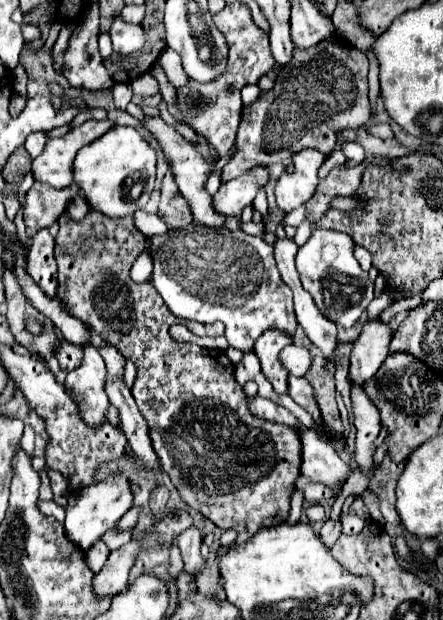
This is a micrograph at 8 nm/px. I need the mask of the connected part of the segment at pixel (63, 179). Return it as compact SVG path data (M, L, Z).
M87 120L85 124L71 128L65 136L47 140L41 156L33 160L35 180L55 188L69 188L73 182L73 160L77 152L103 136L111 126L109 120Z

